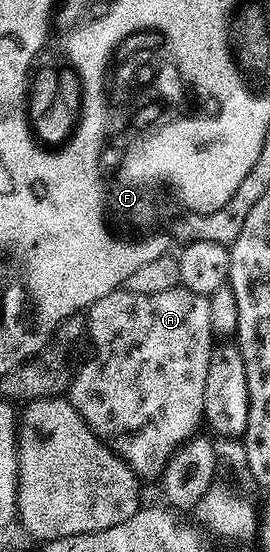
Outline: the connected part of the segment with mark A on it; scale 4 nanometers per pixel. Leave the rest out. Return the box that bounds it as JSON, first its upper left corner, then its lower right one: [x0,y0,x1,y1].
[68,286,212,481]

